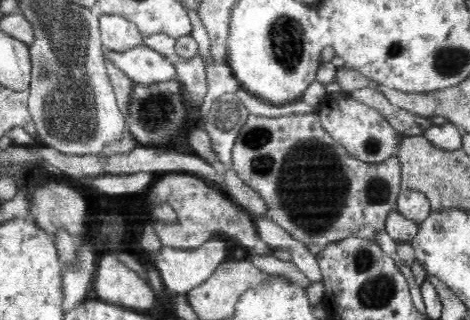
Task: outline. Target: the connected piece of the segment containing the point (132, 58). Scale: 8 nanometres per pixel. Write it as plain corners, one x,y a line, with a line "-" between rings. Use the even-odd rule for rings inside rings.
141,45
127,53
105,52
111,62
132,79
134,83
155,83
178,77
175,63
159,51

